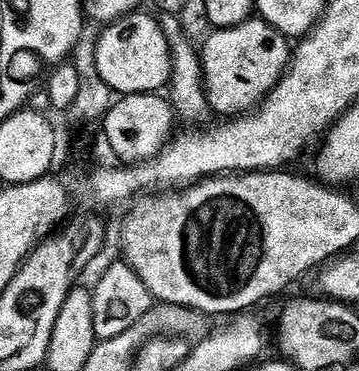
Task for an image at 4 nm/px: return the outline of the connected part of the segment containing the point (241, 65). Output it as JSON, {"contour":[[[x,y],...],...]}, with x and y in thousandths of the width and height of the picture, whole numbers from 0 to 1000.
{"contour":[[[719,46],[685,51],[657,73],[591,81],[560,127],[579,291],[610,315],[652,315],[719,288],[802,186],[816,127],[799,116],[802,97]]]}

